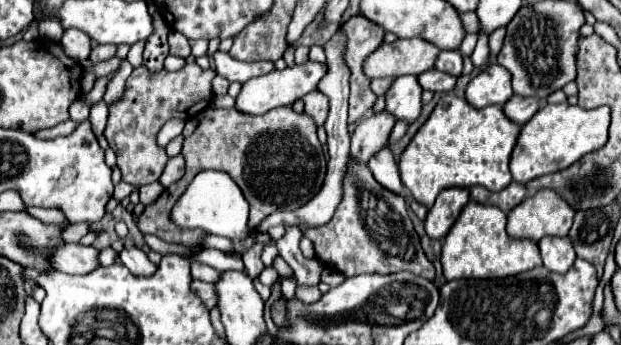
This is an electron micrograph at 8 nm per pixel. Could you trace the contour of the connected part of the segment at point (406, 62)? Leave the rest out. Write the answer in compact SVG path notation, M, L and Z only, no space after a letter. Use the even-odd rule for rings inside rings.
M397 39L373 51L365 59L363 71L369 79L421 75L433 67L437 53L439 49L423 39Z

